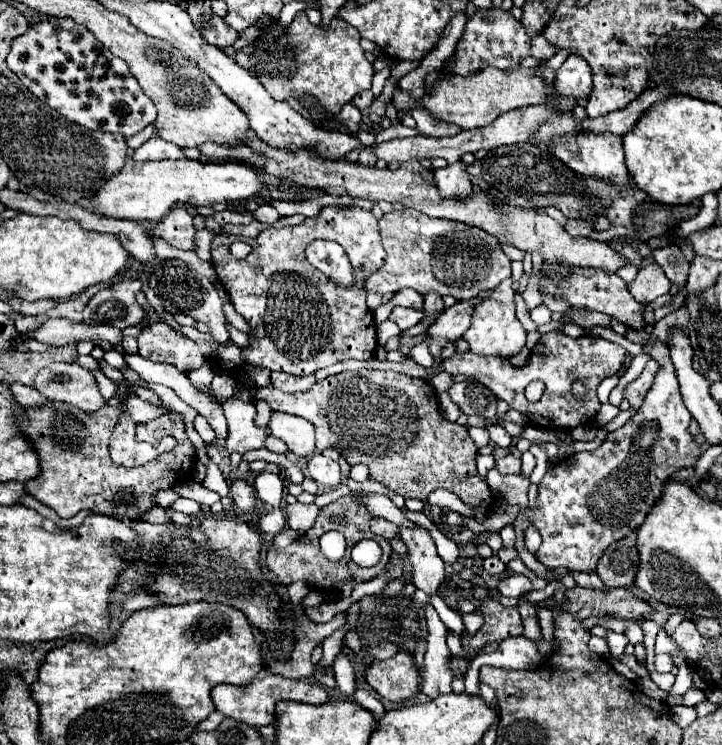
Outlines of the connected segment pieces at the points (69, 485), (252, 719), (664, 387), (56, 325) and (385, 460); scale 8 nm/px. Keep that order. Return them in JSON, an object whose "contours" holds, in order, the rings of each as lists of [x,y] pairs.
{"contours":[[[[47,400],[45,404],[33,406],[33,408],[23,408],[23,418],[19,420],[19,432],[31,440],[33,450],[37,452],[37,458],[41,462],[41,472],[37,478],[25,482],[25,492],[43,502],[45,506],[51,506],[59,518],[73,518],[81,510],[93,510],[93,512],[103,512],[113,518],[127,518],[127,520],[139,520],[143,512],[153,508],[155,504],[151,502],[151,496],[159,490],[173,488],[177,482],[185,480],[191,476],[191,466],[195,462],[195,446],[189,442],[183,424],[181,422],[171,422],[165,416],[159,416],[147,424],[139,426],[139,436],[173,436],[177,438],[177,450],[167,452],[165,456],[157,456],[155,460],[139,466],[139,468],[121,468],[115,462],[111,462],[107,442],[109,434],[113,432],[113,424],[117,424],[119,418],[119,408],[103,406],[95,412],[83,412],[75,406],[69,406],[65,402],[53,402]]],[[[261,670],[247,686],[233,686],[233,684],[219,684],[211,690],[211,700],[227,718],[233,718],[237,722],[245,722],[249,726],[265,726],[275,722],[275,704],[279,700],[295,700],[303,704],[325,704],[329,700],[329,694],[319,684],[309,684],[305,680],[289,680],[277,674],[269,674],[267,670]]],[[[651,334],[643,338],[641,346],[659,364],[641,410],[625,426],[609,432],[597,450],[577,452],[559,460],[539,482],[537,508],[533,508],[531,524],[543,538],[535,558],[547,570],[595,570],[597,558],[609,544],[641,526],[651,504],[661,496],[663,482],[673,472],[695,466],[701,456],[699,446],[687,430],[691,414],[683,404],[669,348]]],[[[51,318],[47,320],[43,326],[39,326],[37,330],[29,332],[29,334],[19,334],[21,340],[33,338],[41,344],[49,344],[49,346],[65,346],[69,344],[69,340],[79,342],[79,340],[95,340],[95,338],[103,338],[107,342],[117,342],[123,340],[123,334],[109,328],[109,326],[85,326],[85,324],[75,324],[69,322],[65,318]]],[[[359,370],[339,372],[317,380],[307,392],[285,394],[273,386],[255,388],[253,400],[265,400],[273,412],[309,420],[317,430],[317,450],[335,448],[349,466],[365,464],[369,478],[381,482],[403,498],[423,500],[437,488],[455,492],[473,510],[491,510],[495,496],[475,468],[477,446],[461,424],[447,422],[439,414],[435,388],[397,372]]]]}

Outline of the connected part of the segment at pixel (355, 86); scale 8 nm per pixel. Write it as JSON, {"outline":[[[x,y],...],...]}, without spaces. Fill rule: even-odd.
{"outline":[[[297,12],[287,32],[277,40],[281,48],[267,48],[269,60],[261,60],[261,46],[249,46],[249,56],[253,62],[253,74],[265,86],[265,90],[275,100],[285,100],[287,96],[313,96],[317,100],[315,106],[309,108],[309,114],[317,126],[325,120],[335,118],[341,112],[343,104],[351,102],[361,90],[371,88],[373,66],[365,58],[363,48],[359,46],[361,36],[353,26],[345,20],[335,18],[329,24],[329,30],[321,30],[315,24],[309,24],[305,12]],[[277,58],[285,62],[285,66],[277,66]]]}

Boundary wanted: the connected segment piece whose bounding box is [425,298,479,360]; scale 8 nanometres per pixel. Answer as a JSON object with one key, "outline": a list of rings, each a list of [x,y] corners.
{"outline":[[[471,298],[471,300],[465,300],[465,302],[453,304],[427,328],[425,340],[429,342],[429,352],[435,360],[441,356],[441,350],[449,342],[457,342],[463,336],[463,332],[471,326],[471,312],[473,312],[473,306],[477,302],[479,300]]]}

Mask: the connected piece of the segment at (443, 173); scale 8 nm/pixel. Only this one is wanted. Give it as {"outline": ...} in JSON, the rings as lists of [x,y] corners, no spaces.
{"outline":[[[465,162],[451,164],[447,168],[435,170],[435,184],[439,188],[441,198],[457,198],[457,200],[467,200],[473,194],[469,174],[465,172]]]}

